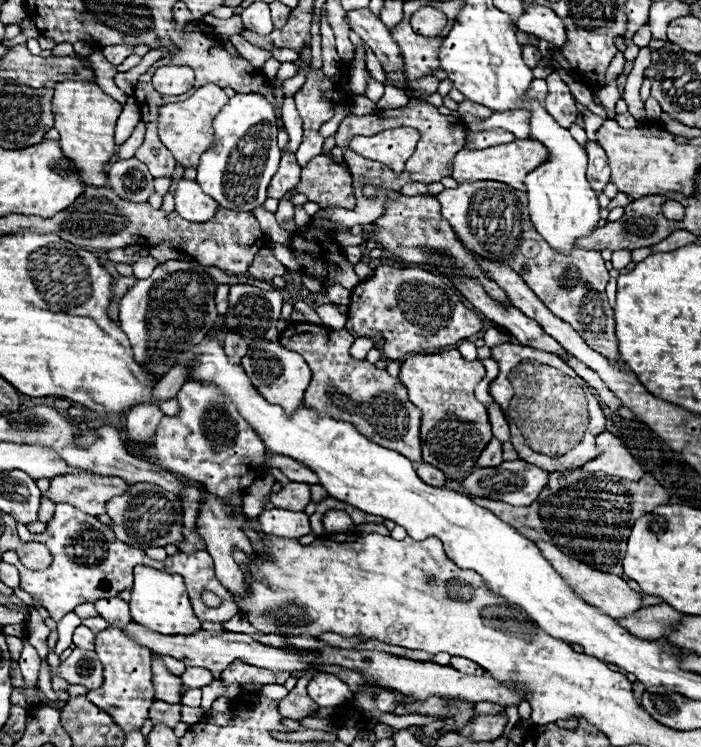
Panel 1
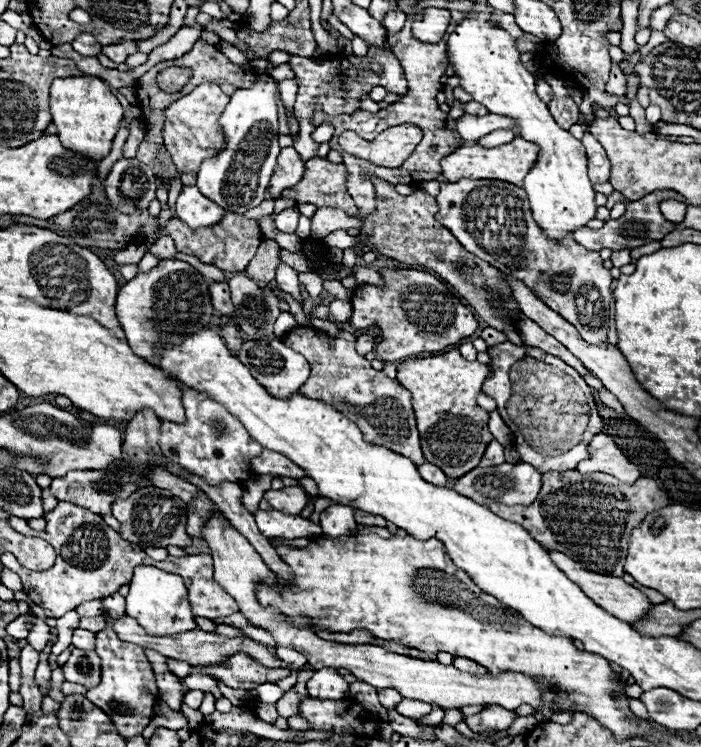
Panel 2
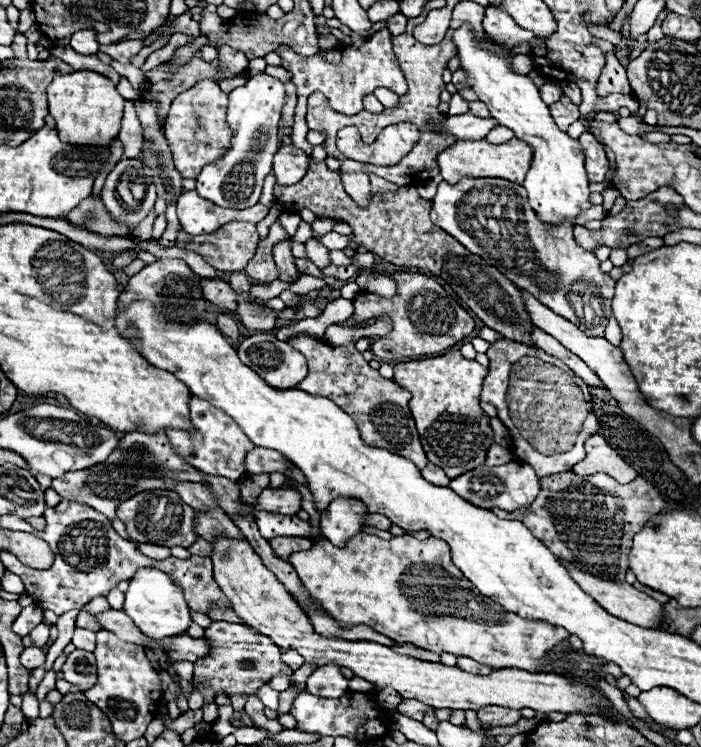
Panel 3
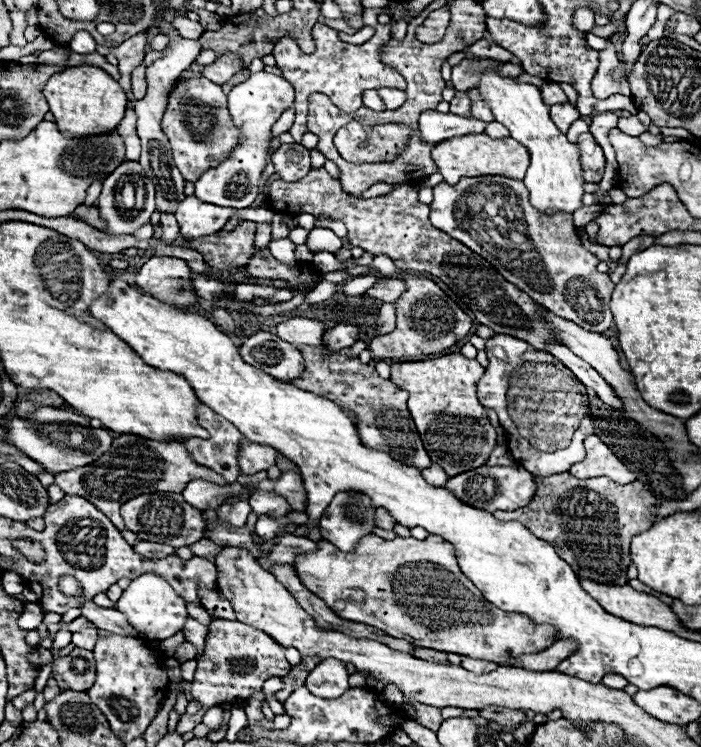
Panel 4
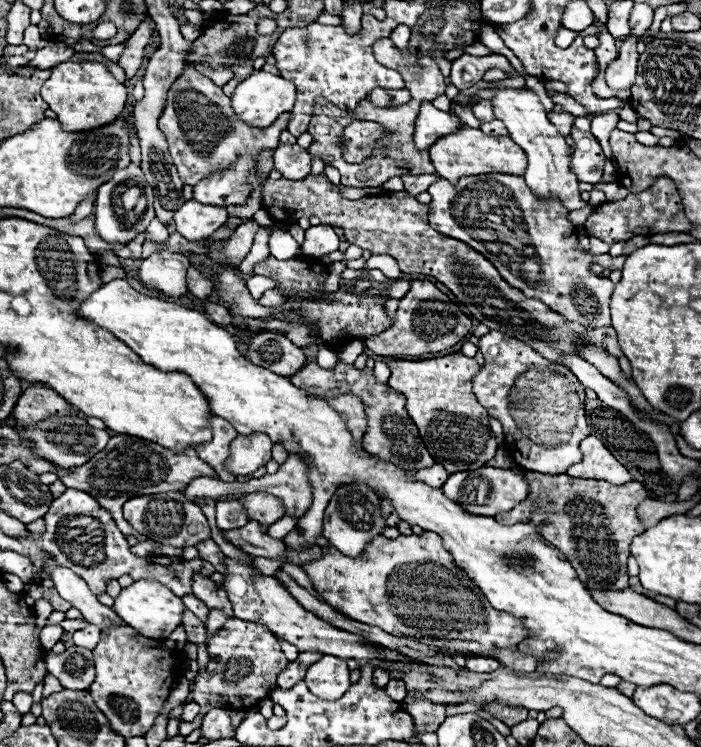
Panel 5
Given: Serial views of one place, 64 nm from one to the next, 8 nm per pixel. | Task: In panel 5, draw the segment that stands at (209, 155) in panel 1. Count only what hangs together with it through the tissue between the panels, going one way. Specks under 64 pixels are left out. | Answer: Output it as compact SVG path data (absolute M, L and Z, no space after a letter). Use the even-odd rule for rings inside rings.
M258 70L238 84L232 96L232 108L240 120L246 120L246 124L252 124L252 128L266 128L280 114L290 112L294 100L296 88L292 82ZM246 156L234 168L228 168L220 174L212 174L206 180L194 186L194 200L208 206L232 206L244 204L248 200L248 186L246 186L246 172L254 160Z

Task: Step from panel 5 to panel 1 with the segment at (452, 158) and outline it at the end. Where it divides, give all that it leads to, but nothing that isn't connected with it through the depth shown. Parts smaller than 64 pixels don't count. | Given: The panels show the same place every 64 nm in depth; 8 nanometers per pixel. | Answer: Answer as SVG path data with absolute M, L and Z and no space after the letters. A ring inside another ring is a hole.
M514 140L510 144L500 144L500 146L492 146L492 148L484 148L484 150L462 148L454 156L450 178L454 178L458 184L478 182L478 180L496 180L496 182L510 184L512 188L518 188L524 192L526 190L524 176L528 172L532 172L534 168L538 168L538 164L542 164L542 160L546 160L546 156L548 156L546 148L542 144L538 144L536 140Z

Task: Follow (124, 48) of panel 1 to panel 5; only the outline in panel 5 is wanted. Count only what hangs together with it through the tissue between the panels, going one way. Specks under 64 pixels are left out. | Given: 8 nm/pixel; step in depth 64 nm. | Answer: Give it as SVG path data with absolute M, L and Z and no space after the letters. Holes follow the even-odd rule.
M146 16L144 22L136 28L136 32L126 40L126 50L124 50L124 54L120 56L118 64L124 68L128 80L130 80L130 78L136 74L136 70L140 68L140 62L142 62L142 58L144 58L144 48L146 48L146 44L150 42L152 32L154 32L154 30L152 30L152 18Z

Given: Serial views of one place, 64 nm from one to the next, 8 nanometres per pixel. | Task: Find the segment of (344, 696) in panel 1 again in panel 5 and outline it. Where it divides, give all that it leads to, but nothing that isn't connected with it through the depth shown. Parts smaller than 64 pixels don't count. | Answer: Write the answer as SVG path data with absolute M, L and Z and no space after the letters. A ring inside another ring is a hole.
M322 656L322 660L314 662L304 676L304 682L308 684L310 692L322 700L338 700L350 688L350 670L346 666L346 660L336 656Z

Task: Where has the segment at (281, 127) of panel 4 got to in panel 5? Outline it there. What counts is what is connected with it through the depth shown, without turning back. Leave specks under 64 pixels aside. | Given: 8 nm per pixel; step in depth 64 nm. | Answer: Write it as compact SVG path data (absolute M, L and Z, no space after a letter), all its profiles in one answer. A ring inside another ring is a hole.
M186 70L168 90L158 128L166 136L168 150L180 180L188 186L196 186L208 174L234 166L240 156L250 154L258 160L264 152L274 152L280 144L278 136L286 128L286 120L288 114L282 114L268 128L250 128L234 114L230 98L224 96L224 92L214 86L212 80L198 74L196 70Z

